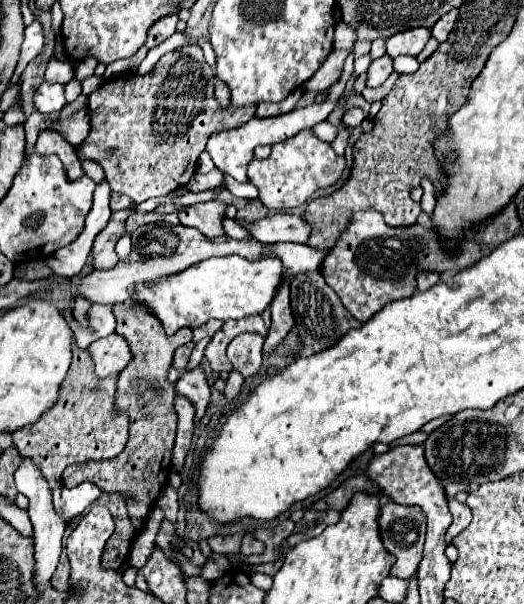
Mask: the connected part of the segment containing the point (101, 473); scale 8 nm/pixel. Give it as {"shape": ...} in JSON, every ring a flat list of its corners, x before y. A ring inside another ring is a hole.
{"shape":[[115,304,113,314,117,318,115,332,127,340,133,352,131,364,119,374,119,388,117,388,117,408,119,412,125,412,131,420,129,442,125,450,113,460,67,466,61,482,67,488,73,488,81,482,93,482,103,492,123,494,127,500,131,524,135,524,135,528,143,528,151,508,155,506,161,490,165,488,169,476,165,462,171,462,173,444,175,444,175,430,177,430,177,414,173,408,175,390,167,380,167,372,171,368,175,348,191,342,193,336,191,336,191,328,181,328,175,336,169,338,163,332,159,320,155,320,155,316,151,316,141,306,129,308,127,304],[155,388,159,388,159,396,155,396]]}

